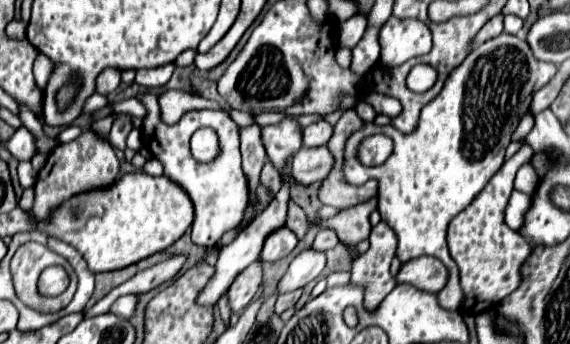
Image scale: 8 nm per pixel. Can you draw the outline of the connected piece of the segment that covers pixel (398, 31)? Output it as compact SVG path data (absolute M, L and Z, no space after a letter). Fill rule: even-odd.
M390 17L380 31L380 43L392 43L398 47L398 65L404 61L424 55L432 47L432 37L422 21L400 21Z

